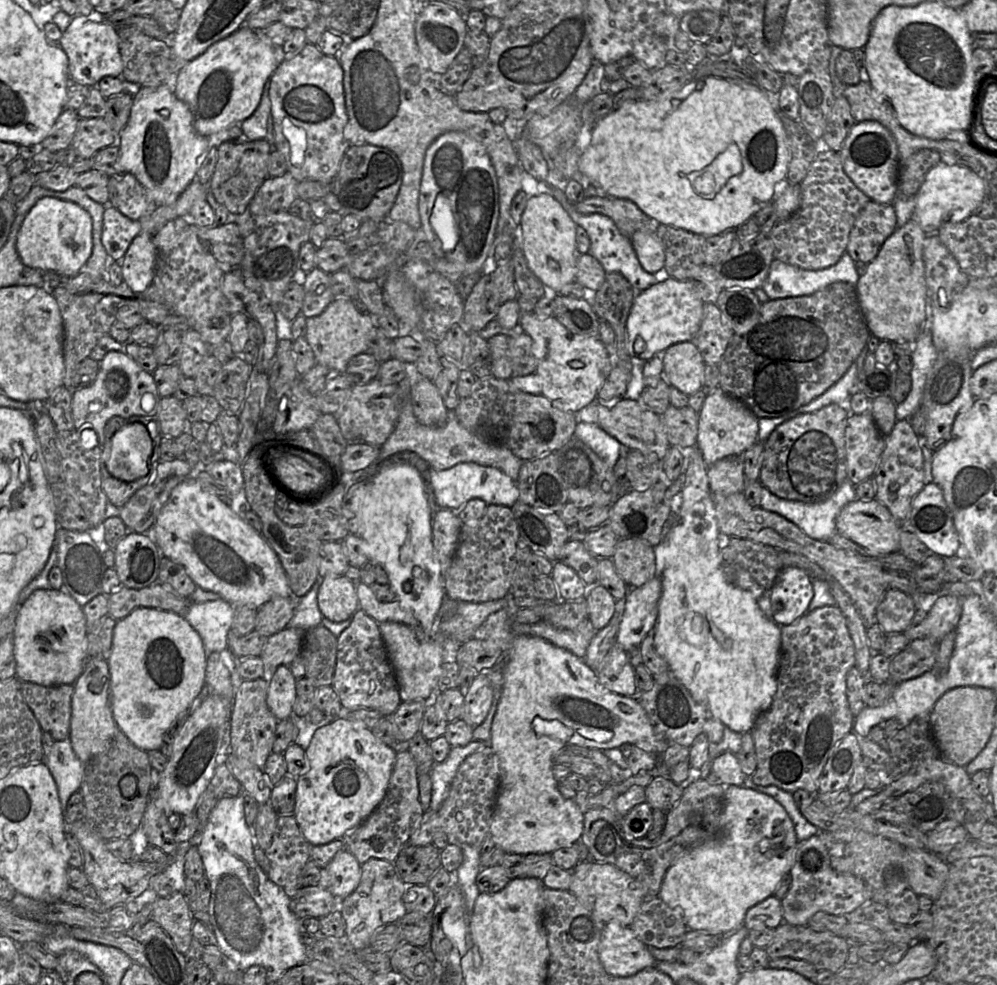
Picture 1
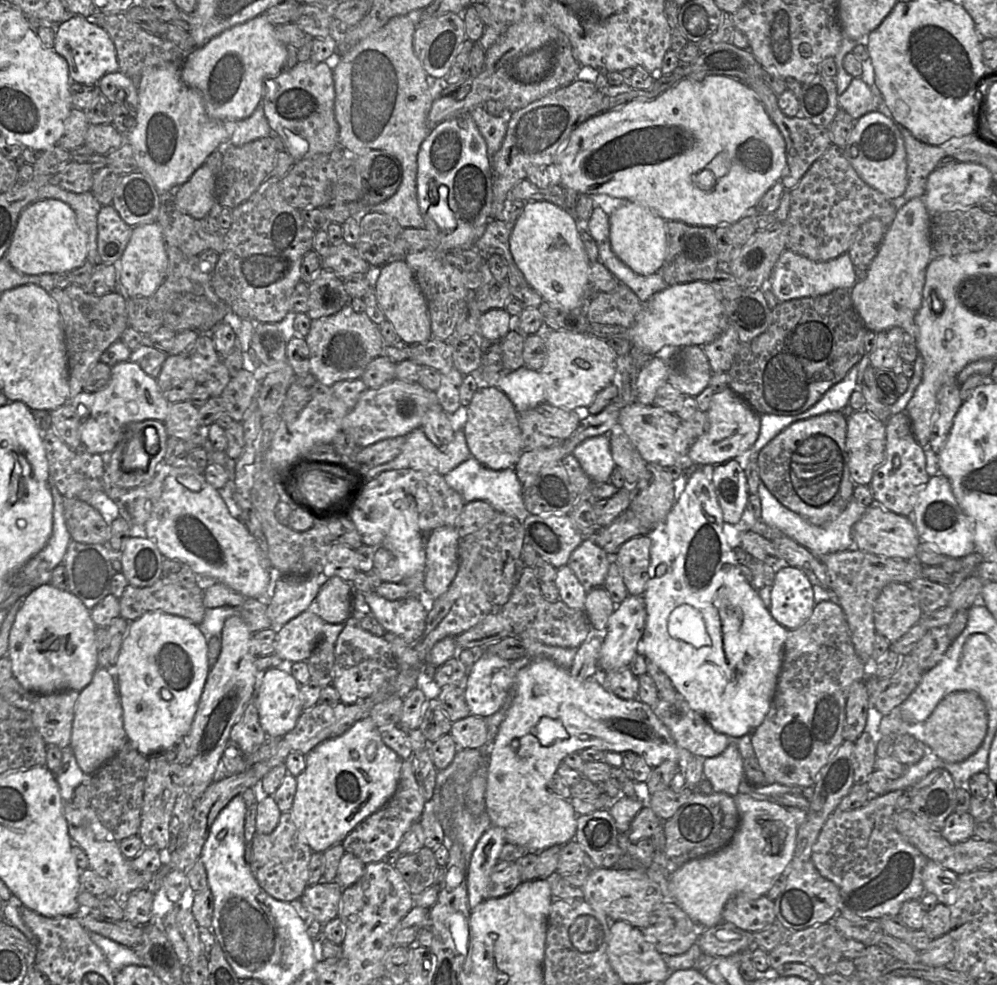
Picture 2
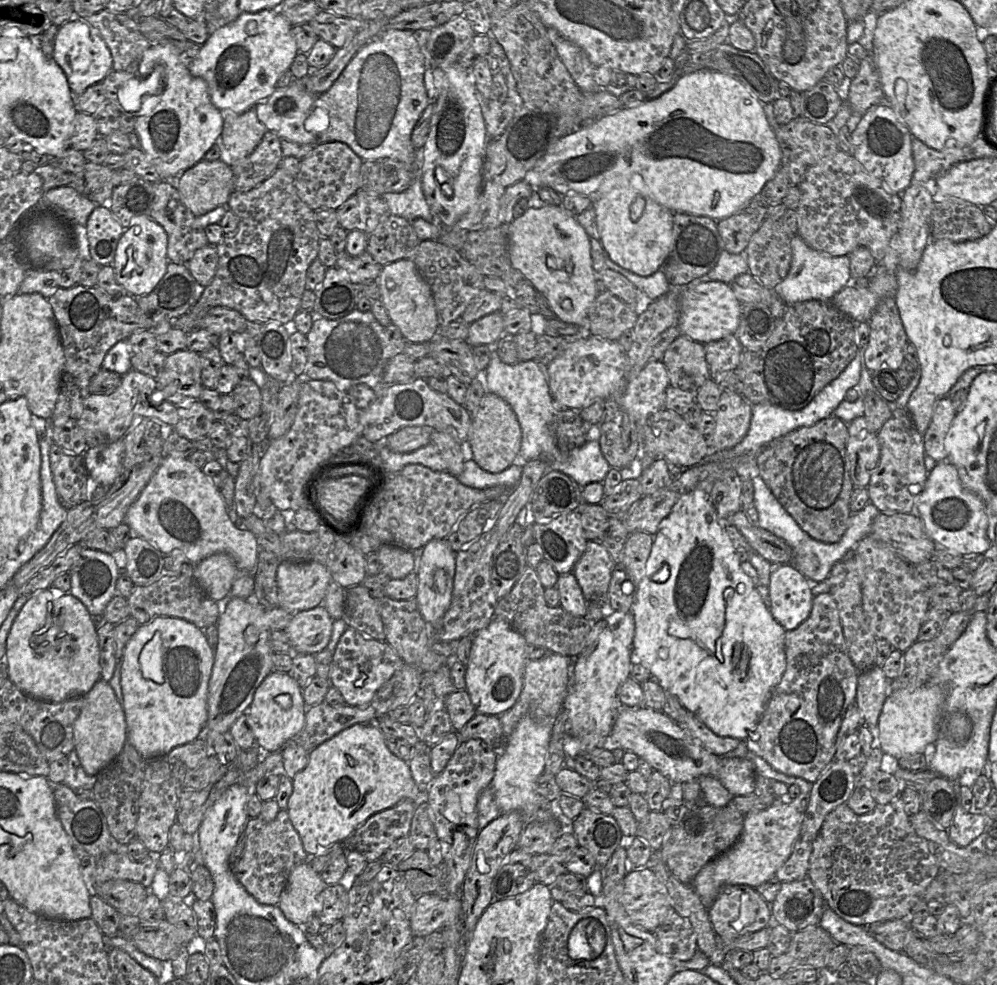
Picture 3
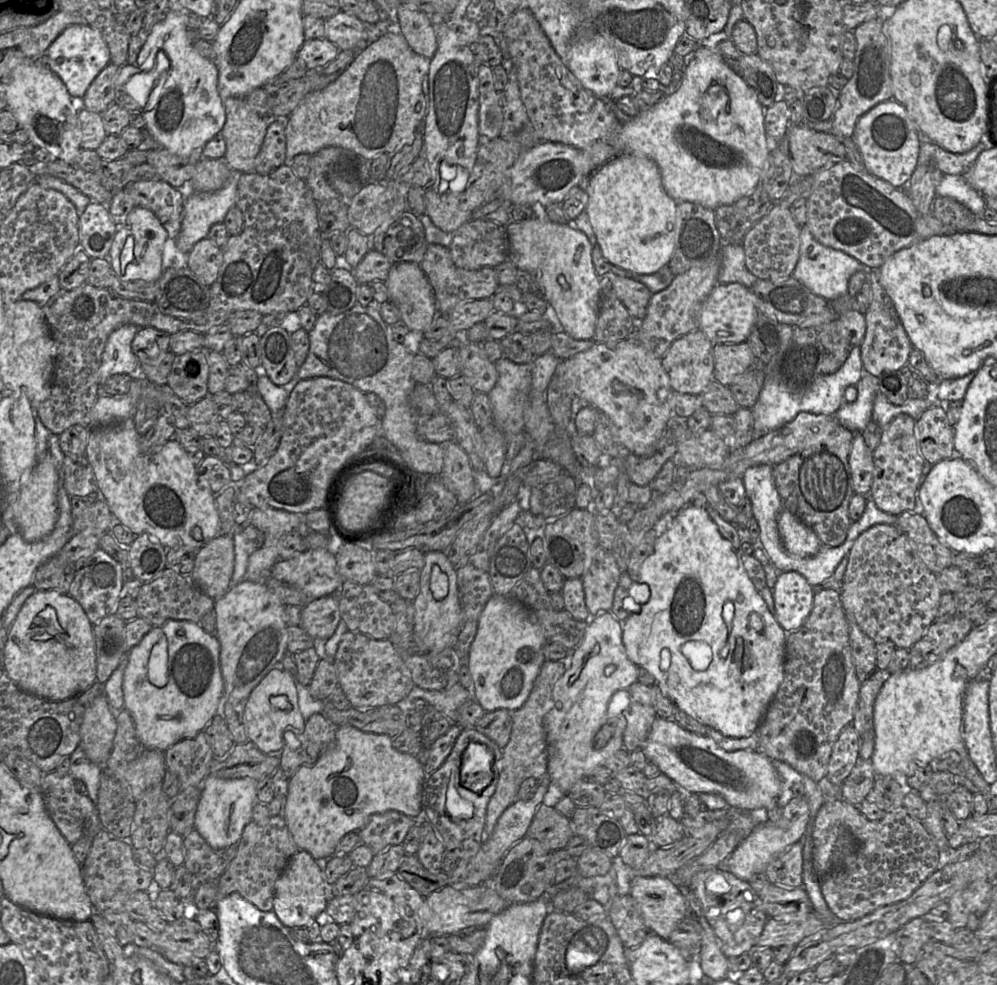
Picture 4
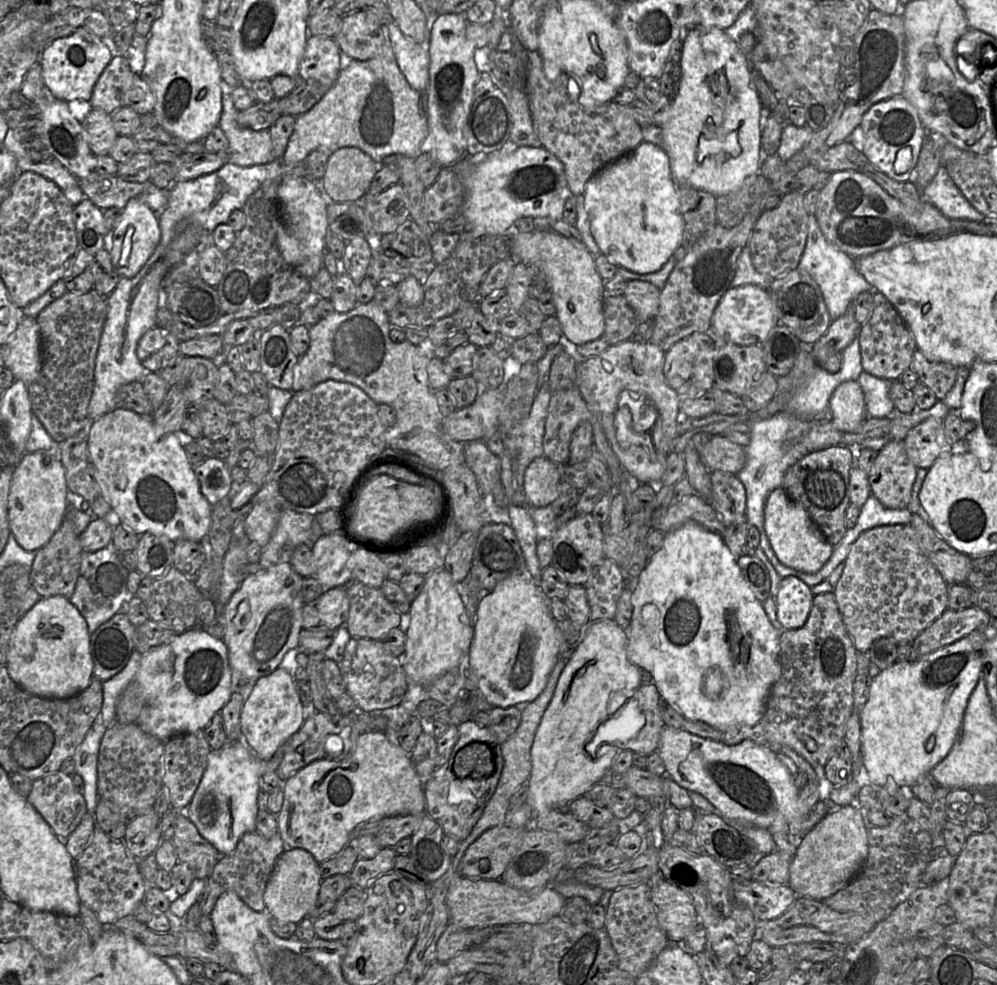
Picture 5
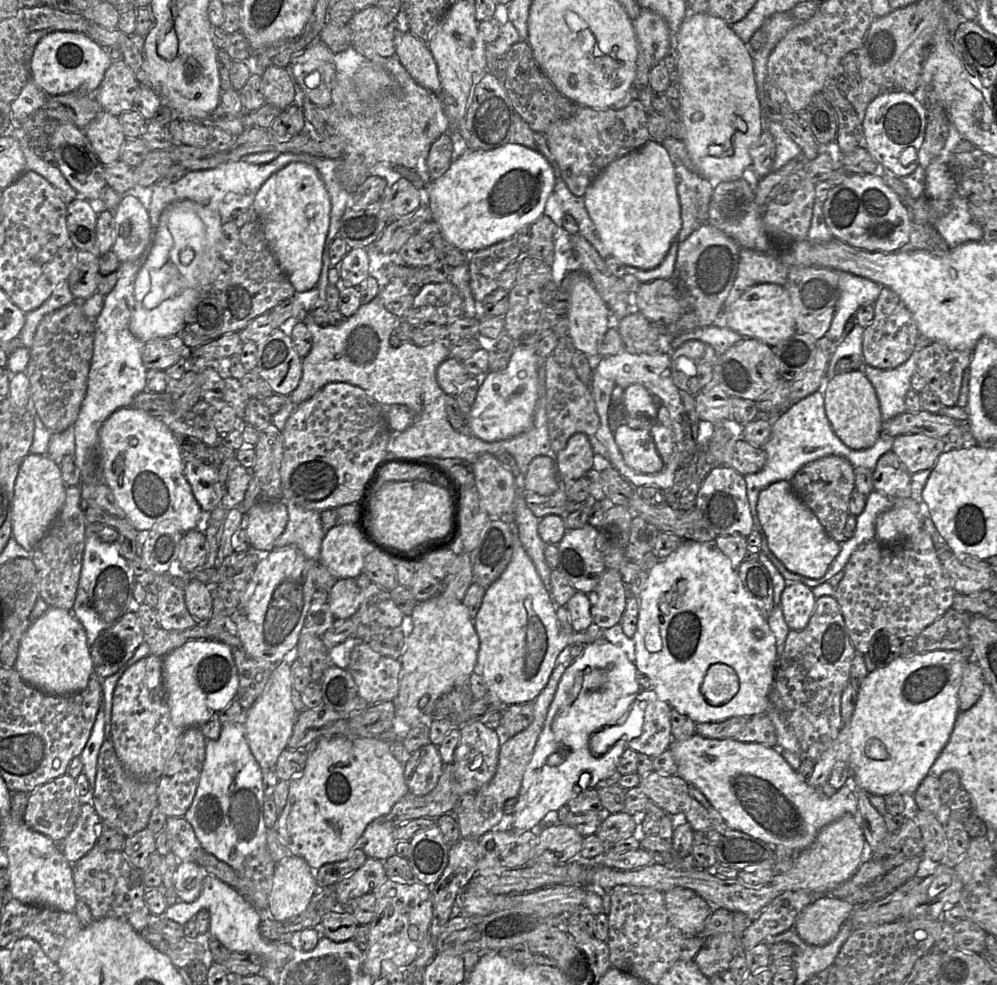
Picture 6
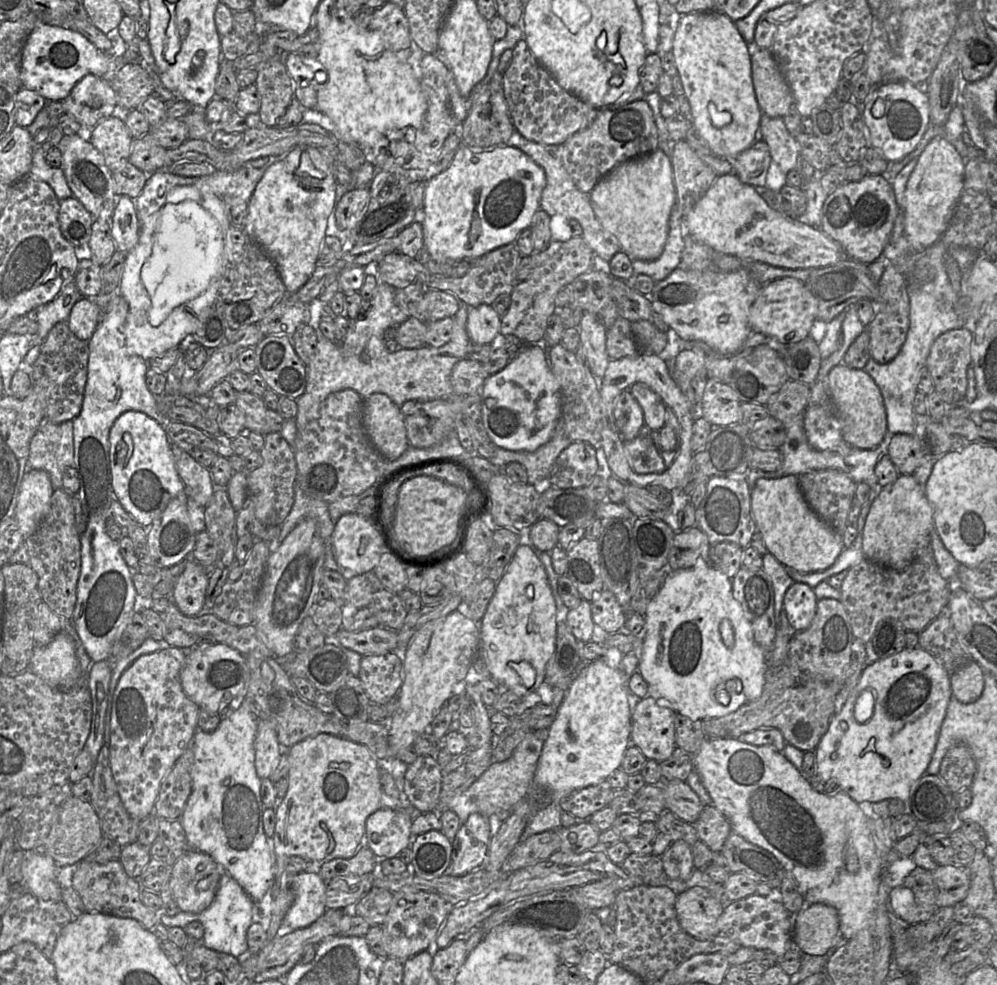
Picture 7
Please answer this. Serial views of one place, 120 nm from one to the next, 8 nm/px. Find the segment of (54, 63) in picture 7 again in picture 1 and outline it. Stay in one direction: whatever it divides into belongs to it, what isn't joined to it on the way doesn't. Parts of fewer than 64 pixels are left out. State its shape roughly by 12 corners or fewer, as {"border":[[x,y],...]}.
{"border":[[73,16],[59,47],[69,77],[122,75],[116,28]]}

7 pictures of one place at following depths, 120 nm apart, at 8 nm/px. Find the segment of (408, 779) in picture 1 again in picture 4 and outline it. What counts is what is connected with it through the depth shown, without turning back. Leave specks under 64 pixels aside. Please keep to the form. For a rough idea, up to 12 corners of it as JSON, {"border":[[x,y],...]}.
{"border":[[396,811],[373,814],[358,831],[377,854],[402,844],[414,818]]}

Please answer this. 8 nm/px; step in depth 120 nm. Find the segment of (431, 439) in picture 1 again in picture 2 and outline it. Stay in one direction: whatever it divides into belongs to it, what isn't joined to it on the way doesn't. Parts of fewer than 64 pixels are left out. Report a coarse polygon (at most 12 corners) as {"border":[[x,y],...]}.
{"border":[[419,427],[401,453],[377,466],[351,464],[369,479],[402,468],[444,476],[471,453],[463,429],[437,447]]}

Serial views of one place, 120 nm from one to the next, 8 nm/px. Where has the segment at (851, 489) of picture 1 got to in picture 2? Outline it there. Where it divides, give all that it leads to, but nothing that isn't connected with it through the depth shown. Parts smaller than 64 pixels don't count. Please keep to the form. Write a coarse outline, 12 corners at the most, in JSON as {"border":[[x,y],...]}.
{"border":[[761,480],[760,520],[818,559],[854,547],[867,510],[852,498],[835,520],[815,526],[784,507]]}

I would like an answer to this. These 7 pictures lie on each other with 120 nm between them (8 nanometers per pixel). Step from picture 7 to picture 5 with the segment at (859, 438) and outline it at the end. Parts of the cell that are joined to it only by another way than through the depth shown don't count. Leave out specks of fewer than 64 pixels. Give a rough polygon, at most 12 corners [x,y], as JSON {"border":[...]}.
{"border":[[857,380],[841,383],[829,401],[839,430],[855,433],[867,418]]}

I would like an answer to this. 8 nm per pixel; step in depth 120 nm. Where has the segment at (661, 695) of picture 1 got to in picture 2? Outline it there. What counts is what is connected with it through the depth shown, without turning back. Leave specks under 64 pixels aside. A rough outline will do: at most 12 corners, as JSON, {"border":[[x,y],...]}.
{"border":[[680,694],[650,707],[676,745],[718,756],[730,743]]}

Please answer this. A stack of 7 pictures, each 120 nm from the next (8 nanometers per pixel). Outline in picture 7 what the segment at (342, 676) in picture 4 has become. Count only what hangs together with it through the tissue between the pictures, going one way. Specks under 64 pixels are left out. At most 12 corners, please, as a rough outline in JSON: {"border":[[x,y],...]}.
{"border":[[403,652],[362,656],[358,678],[385,705],[403,682]]}

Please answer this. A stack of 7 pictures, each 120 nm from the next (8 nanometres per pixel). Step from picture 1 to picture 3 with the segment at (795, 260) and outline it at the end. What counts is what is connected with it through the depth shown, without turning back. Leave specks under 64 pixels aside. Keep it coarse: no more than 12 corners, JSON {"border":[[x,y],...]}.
{"border":[[841,150],[805,174],[797,234],[880,263],[901,221],[890,193]]}

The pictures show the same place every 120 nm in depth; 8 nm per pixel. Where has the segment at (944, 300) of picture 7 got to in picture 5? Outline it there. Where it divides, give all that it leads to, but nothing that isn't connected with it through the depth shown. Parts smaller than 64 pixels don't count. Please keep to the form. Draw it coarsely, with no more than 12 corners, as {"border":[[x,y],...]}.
{"border":[[862,371],[858,378],[867,418],[887,417],[895,406],[889,381]]}

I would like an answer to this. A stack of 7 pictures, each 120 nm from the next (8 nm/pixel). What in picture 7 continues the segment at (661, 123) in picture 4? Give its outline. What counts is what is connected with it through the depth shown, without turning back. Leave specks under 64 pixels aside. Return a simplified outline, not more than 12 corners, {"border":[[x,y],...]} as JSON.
{"border":[[720,11],[672,52],[692,126],[732,161],[759,137],[752,48]]}

